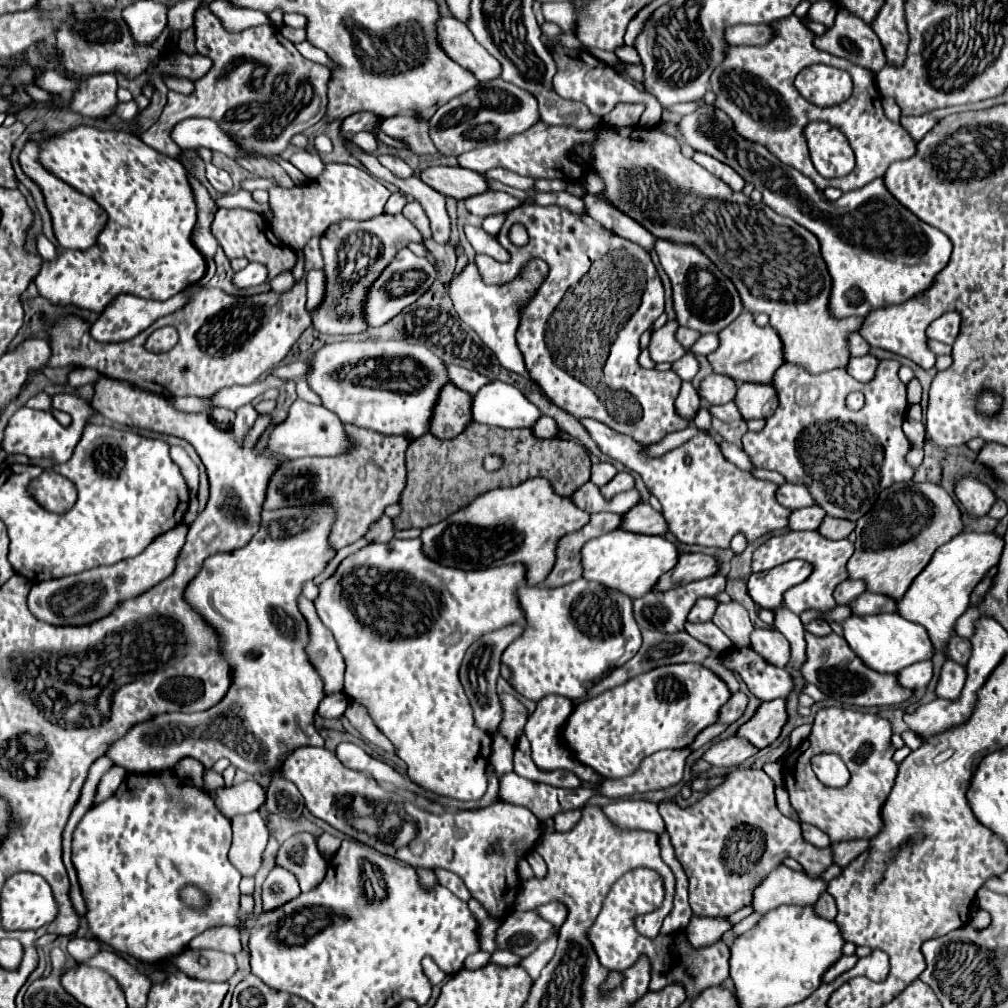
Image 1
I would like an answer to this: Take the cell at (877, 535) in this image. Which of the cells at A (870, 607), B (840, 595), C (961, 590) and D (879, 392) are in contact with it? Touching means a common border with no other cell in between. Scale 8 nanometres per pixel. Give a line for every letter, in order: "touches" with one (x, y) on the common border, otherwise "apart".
A: touches (883, 595)
B: touches (860, 579)
C: touches (926, 565)
D: touches (879, 495)

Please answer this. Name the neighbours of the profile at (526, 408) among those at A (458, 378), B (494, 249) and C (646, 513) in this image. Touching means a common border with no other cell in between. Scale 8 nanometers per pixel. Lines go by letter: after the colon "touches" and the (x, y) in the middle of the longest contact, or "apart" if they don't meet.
A: touches (480, 388)
B: apart
C: apart

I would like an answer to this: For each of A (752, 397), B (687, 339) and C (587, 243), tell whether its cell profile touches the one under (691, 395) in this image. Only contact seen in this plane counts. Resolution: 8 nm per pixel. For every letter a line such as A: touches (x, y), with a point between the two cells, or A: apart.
A: apart
B: apart
C: touches (675, 407)

